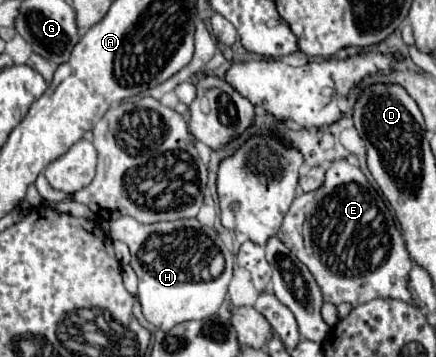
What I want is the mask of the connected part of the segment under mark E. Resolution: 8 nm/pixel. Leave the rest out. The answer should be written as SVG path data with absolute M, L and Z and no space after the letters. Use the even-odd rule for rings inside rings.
M347 159L333 161L325 173L325 183L311 191L301 193L289 213L285 215L283 223L301 223L301 245L295 243L295 255L309 267L315 281L319 283L323 291L323 299L339 305L339 303L351 303L353 307L367 303L371 299L401 299L405 303L413 303L413 295L409 291L409 271L413 267L411 257L407 255L405 243L401 233L395 227L395 221L385 205L385 201L379 197L379 193L371 187L363 171L355 165L351 165Z

